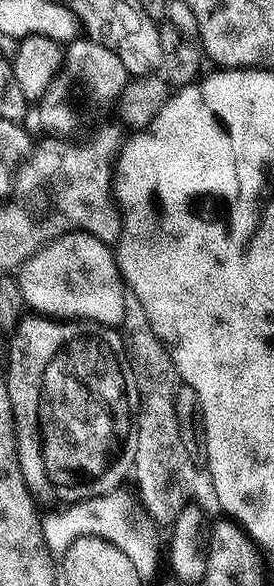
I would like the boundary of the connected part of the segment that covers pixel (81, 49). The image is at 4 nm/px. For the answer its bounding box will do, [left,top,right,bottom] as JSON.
[38,36,130,136]

